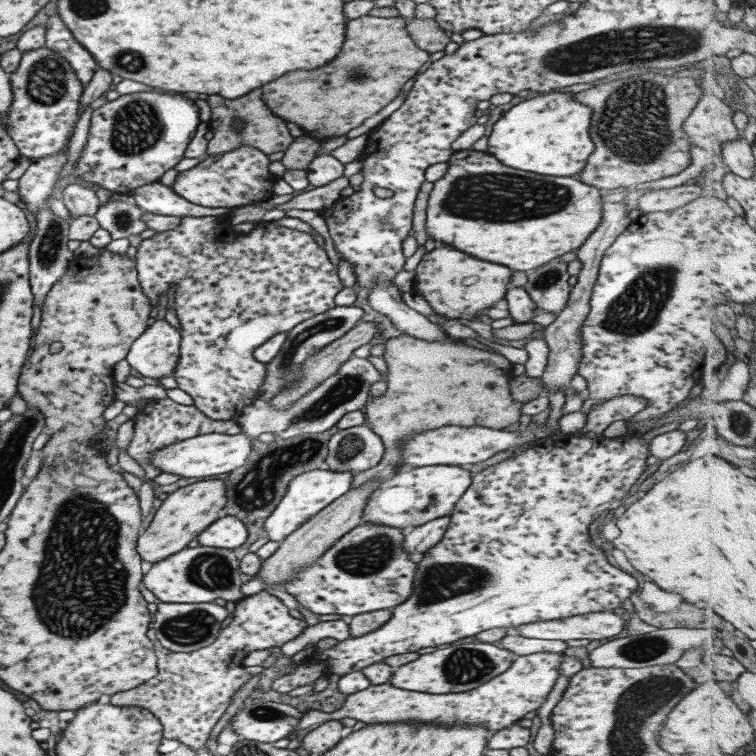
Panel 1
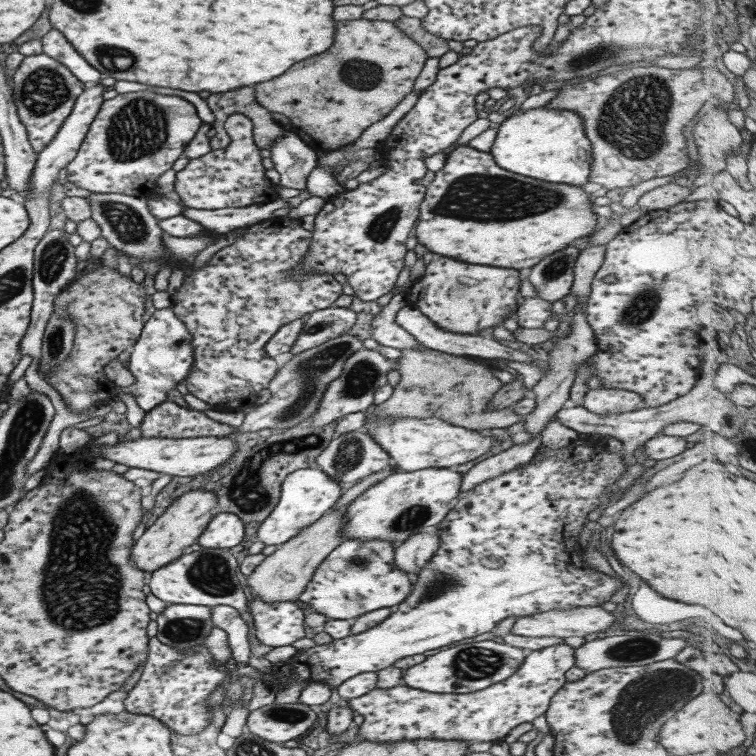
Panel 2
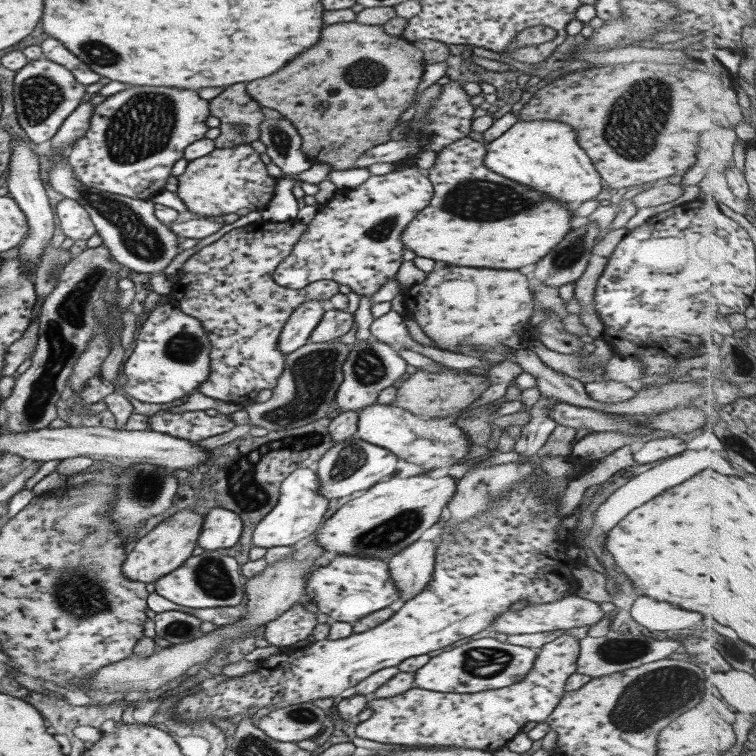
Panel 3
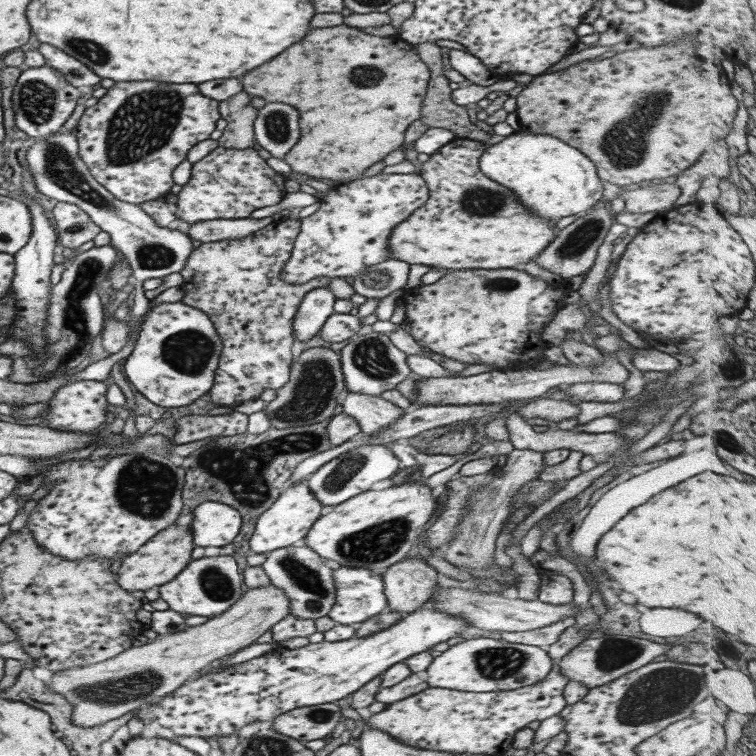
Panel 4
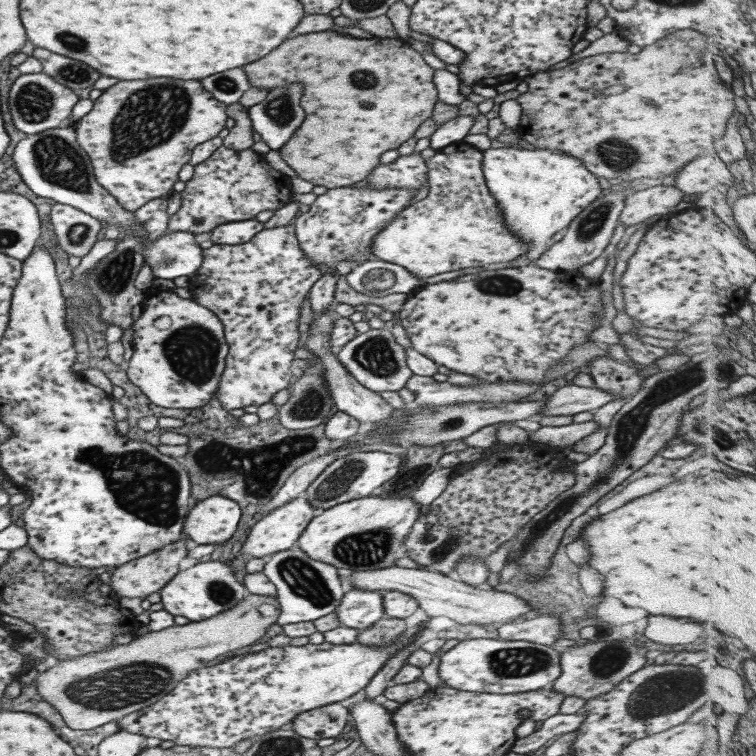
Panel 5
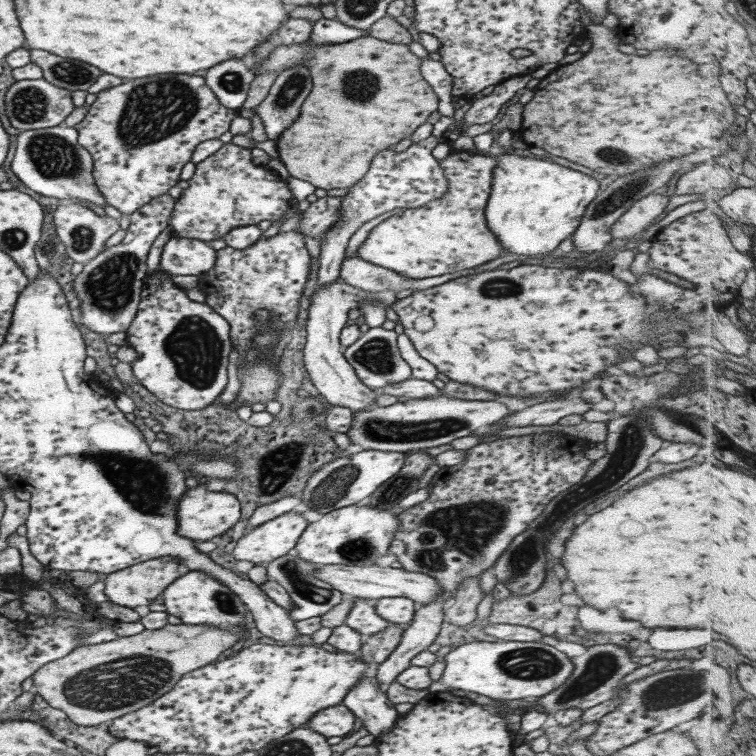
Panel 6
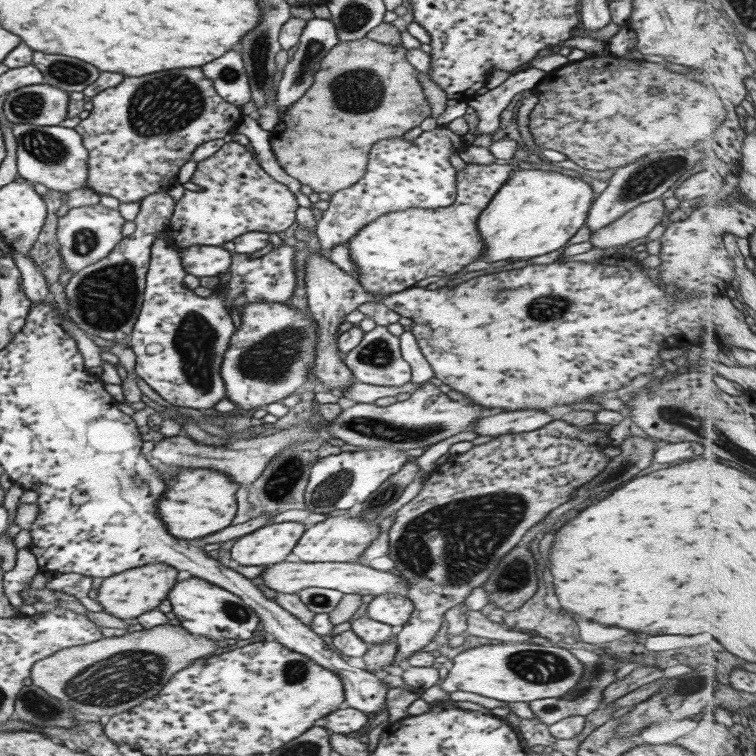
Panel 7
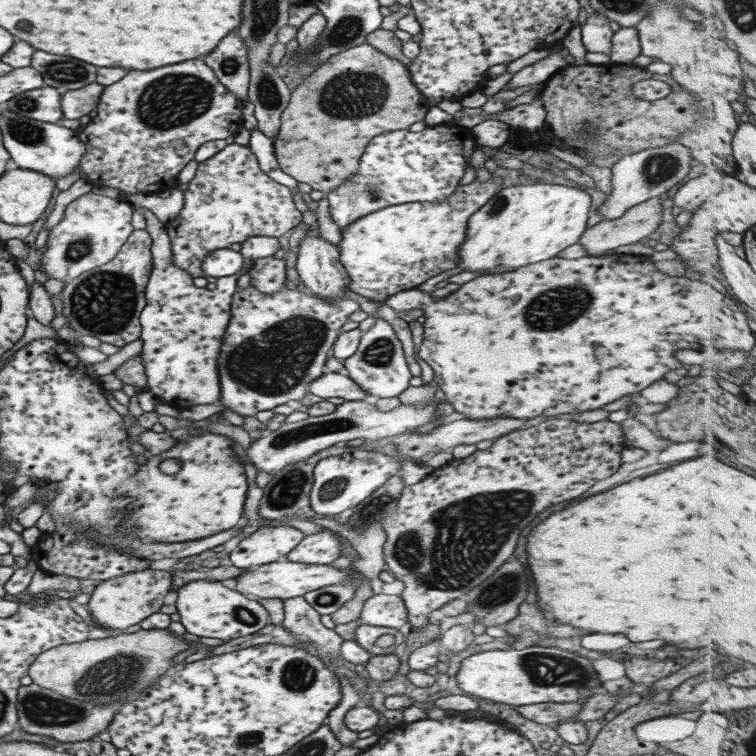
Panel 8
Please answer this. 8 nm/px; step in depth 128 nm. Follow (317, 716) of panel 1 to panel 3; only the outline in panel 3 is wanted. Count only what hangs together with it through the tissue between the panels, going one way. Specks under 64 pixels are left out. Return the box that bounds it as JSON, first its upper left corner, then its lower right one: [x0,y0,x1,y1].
[355,633,578,751]

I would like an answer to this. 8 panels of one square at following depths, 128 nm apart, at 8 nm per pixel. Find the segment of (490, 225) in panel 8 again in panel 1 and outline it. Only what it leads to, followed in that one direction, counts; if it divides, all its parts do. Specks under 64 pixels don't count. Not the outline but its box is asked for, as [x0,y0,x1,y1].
[486,91,593,178]

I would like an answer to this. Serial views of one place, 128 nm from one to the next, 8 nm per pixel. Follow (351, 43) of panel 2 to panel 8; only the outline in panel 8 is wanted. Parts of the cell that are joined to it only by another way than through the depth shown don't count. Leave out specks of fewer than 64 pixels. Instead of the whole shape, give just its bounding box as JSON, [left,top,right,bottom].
[272,43,429,193]

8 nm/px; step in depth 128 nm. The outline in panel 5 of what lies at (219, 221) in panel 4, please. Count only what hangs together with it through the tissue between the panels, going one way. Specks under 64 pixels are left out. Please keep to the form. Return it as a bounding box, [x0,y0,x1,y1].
[209,218,263,245]

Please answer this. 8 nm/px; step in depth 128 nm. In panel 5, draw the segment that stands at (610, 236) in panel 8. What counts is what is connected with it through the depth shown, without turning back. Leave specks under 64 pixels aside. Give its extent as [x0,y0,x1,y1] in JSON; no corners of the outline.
[618,185,684,232]

